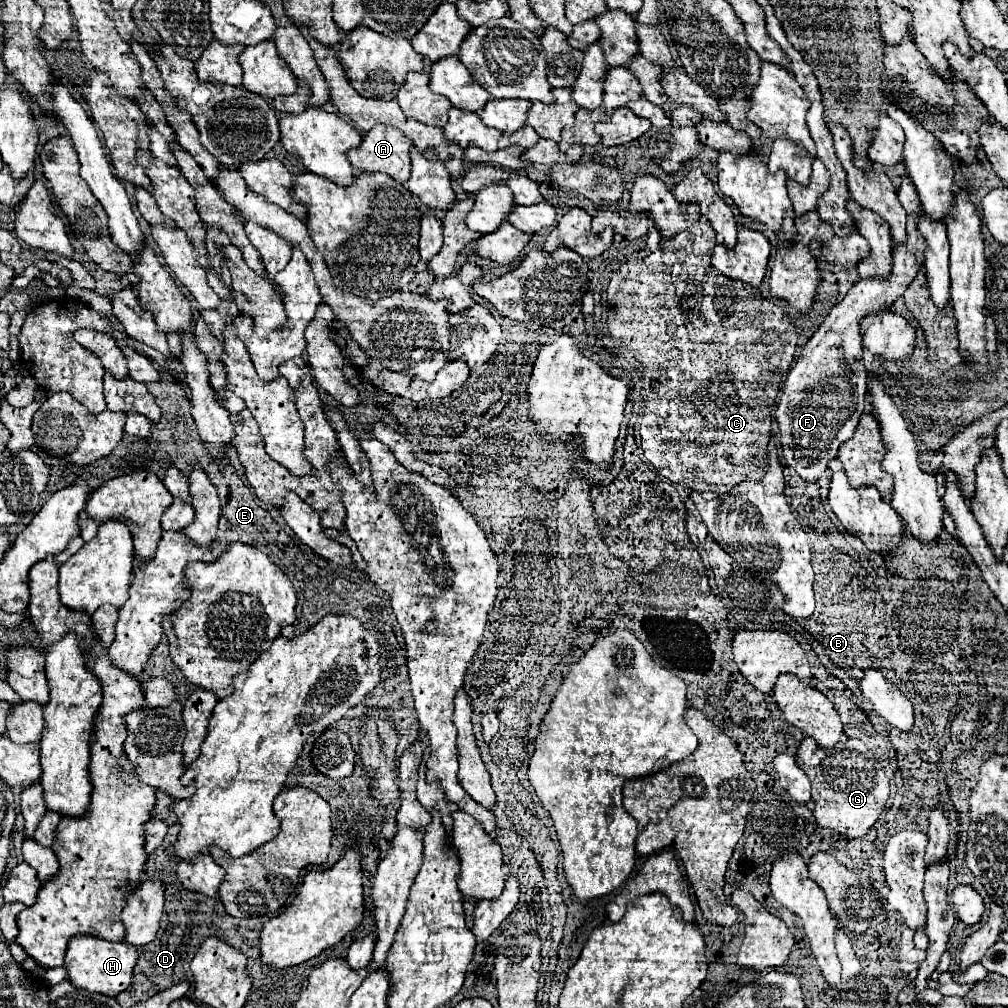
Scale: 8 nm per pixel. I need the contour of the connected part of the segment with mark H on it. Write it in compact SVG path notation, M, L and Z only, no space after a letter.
M77 934L69 940L67 954L65 954L65 966L67 972L77 988L89 990L89 992L99 992L105 996L117 996L123 990L129 988L131 978L133 978L133 968L137 964L137 948L127 944L125 940L121 942L109 942L97 936L87 936L87 934Z

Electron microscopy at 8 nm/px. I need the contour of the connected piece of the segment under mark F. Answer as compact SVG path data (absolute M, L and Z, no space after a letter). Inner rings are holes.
M903 178L897 192L899 202L907 210L907 242L893 248L893 266L887 278L867 278L859 280L845 298L835 304L811 340L803 346L803 352L787 380L783 384L781 402L777 404L777 422L781 434L783 456L789 468L793 468L805 482L817 482L827 470L827 464L837 458L837 448L841 442L853 436L859 416L865 406L867 392L867 370L861 360L863 344L859 340L859 320L871 312L879 312L883 306L891 306L915 278L923 264L923 238L917 230L917 218L921 212L919 194L913 188L911 178ZM839 348L843 350L847 364L853 374L847 374L839 364Z

